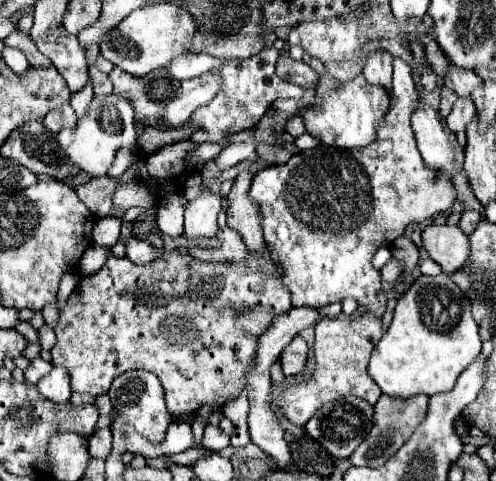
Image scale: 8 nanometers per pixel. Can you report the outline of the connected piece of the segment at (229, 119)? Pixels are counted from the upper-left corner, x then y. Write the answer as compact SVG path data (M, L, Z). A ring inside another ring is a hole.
M272 47L268 51L252 55L248 59L242 59L242 61L232 59L232 61L226 61L222 67L218 67L216 71L224 77L224 85L222 85L220 93L208 105L204 105L204 107L196 109L196 113L192 113L192 117L190 117L192 127L204 129L208 133L208 141L212 141L212 143L224 141L232 133L240 133L244 129L254 127L276 99L302 97L304 95L302 87L288 83L274 73L276 59L278 59L278 51Z

